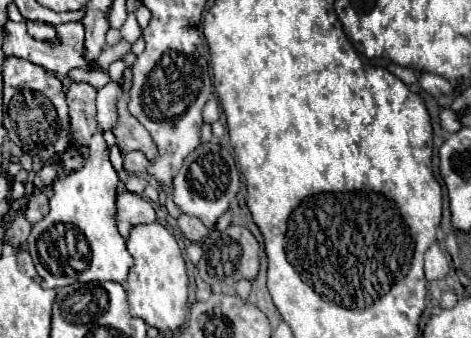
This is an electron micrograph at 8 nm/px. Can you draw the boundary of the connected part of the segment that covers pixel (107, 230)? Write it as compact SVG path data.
M96 132L90 140L90 150L84 160L84 166L78 172L70 172L68 176L62 176L62 180L56 180L54 186L54 196L50 198L50 212L44 216L42 222L34 224L32 234L28 238L28 252L32 254L36 262L36 270L44 278L44 286L48 288L62 288L68 286L68 272L56 272L52 266L46 266L44 260L38 254L38 238L42 232L46 232L50 226L62 222L62 224L72 224L76 226L88 240L90 246L90 260L88 268L83 272L76 272L76 282L124 282L128 278L128 272L134 264L134 258L130 256L124 238L120 236L116 228L116 194L118 194L118 174L114 172L110 164L110 148L102 136L102 132Z

